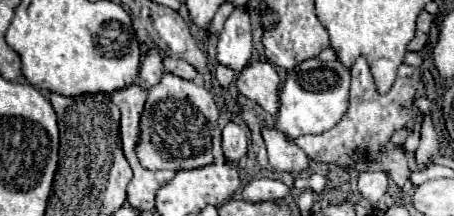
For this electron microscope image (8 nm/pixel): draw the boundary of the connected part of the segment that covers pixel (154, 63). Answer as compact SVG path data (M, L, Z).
M152 49L146 53L146 59L142 61L142 67L140 67L140 79L138 79L138 85L142 89L152 89L160 77L162 77L162 55L158 49Z

